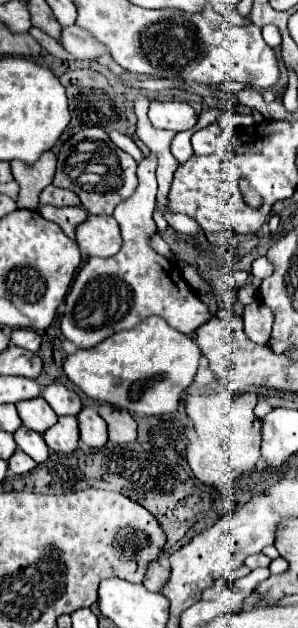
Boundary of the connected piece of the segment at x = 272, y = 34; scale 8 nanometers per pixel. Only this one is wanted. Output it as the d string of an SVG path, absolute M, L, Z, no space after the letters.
M264 25L264 27L262 27L262 37L264 37L264 41L266 41L272 49L278 49L280 43L282 43L280 31L278 31L278 27L274 27L274 25Z

